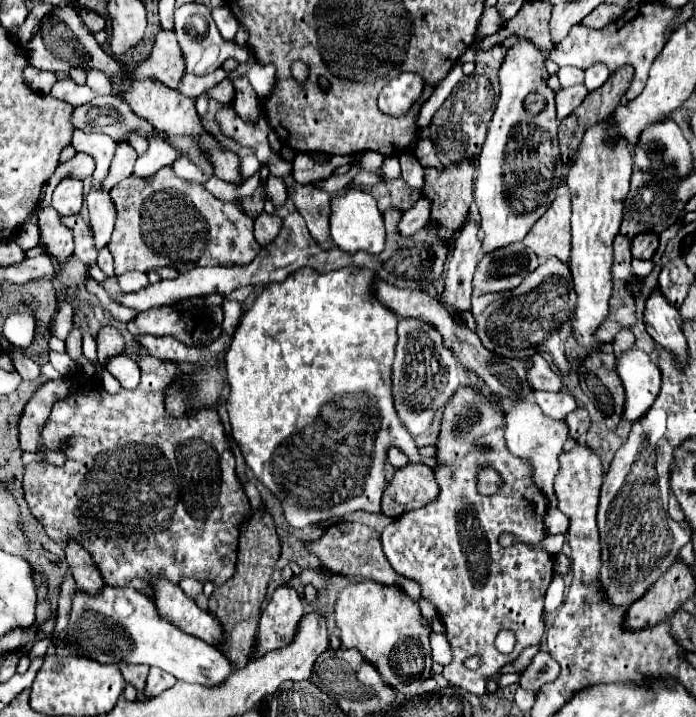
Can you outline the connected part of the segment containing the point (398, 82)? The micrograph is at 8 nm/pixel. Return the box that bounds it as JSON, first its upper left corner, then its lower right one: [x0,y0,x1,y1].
[377,73,425,117]

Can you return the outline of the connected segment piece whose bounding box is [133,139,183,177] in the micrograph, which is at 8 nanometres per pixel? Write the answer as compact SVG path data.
M151 139L151 141L149 141L149 151L137 159L133 173L139 175L139 177L153 175L153 173L157 173L157 171L163 169L163 167L173 165L179 157L183 157L181 151L173 149L171 145L163 143L161 139L159 139L159 141L157 141L157 139Z

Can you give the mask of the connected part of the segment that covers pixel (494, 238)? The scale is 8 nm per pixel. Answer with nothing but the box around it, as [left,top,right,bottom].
[475,37,563,255]

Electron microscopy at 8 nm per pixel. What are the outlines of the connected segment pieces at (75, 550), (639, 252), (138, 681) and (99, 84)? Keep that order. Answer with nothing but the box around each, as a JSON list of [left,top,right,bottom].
[[65,543,105,595],[631,233,659,259],[119,665,149,693],[87,69,113,95]]

